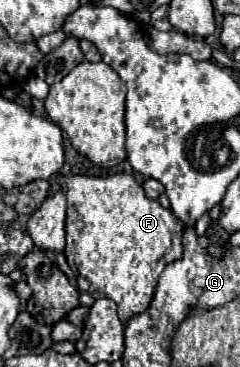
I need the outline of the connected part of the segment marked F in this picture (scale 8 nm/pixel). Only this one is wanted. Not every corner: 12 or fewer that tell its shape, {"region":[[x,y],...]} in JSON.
{"region":[[131,174],[71,176],[65,256],[121,322],[181,258]]}

